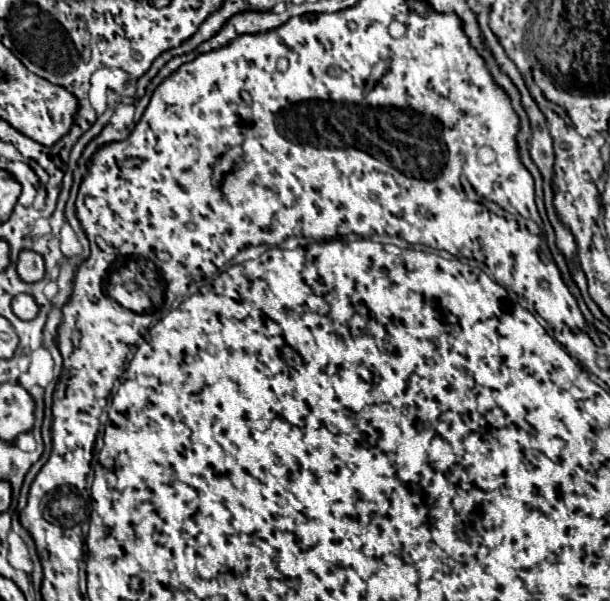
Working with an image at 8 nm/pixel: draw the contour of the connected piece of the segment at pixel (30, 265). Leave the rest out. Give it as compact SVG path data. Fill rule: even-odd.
M24 249L18 257L16 271L18 271L20 279L24 279L26 283L40 281L44 277L44 259L38 253Z

